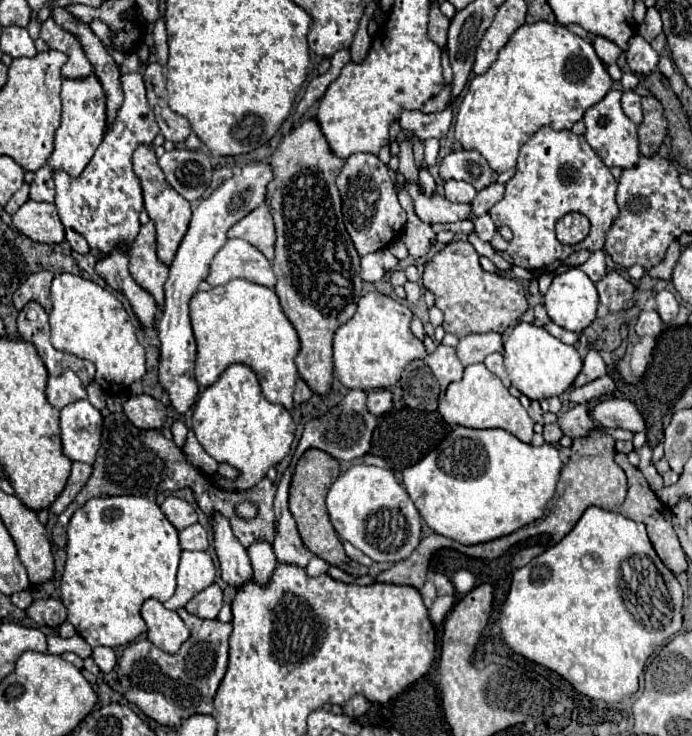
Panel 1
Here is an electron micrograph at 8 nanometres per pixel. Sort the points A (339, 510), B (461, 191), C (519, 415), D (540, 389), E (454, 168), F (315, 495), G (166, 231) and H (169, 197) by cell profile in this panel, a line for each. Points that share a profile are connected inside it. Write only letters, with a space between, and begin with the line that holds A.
A
B
C
D
E
F
G H

